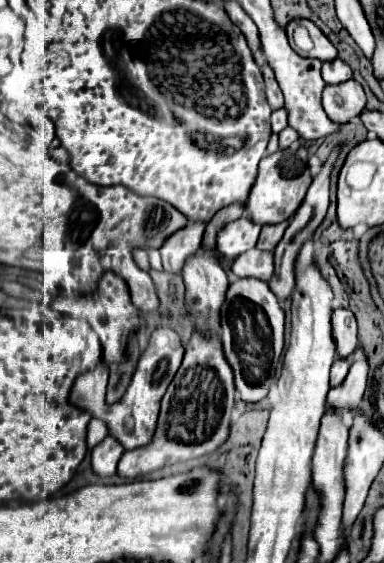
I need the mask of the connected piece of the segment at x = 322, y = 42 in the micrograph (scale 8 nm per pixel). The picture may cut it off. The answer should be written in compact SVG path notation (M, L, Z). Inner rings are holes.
M308 19L292 21L292 23L288 25L286 33L290 46L298 55L302 55L302 57L314 57L314 59L320 59L320 61L334 61L334 59L338 57L338 55L336 55L336 47L334 47L334 45L328 41L328 37L326 37L312 21L308 21ZM299 25L306 27L306 29L308 29L307 31L310 31L310 37L312 37L312 41L314 41L314 45L310 50L300 48L294 41L294 30Z

